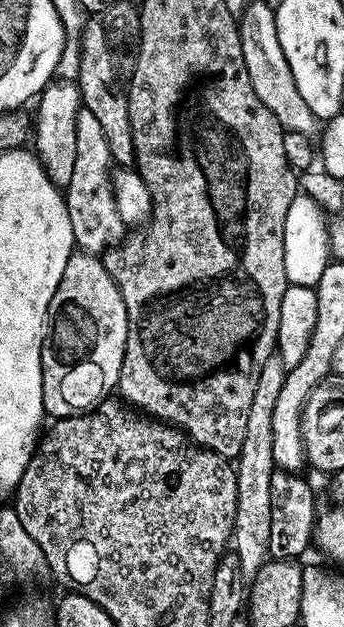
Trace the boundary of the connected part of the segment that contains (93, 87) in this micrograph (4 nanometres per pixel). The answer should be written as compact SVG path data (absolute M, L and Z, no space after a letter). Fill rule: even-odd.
M93 17L81 30L81 52L79 53L79 73L77 87L81 91L84 110L89 111L99 121L103 137L107 137L107 149L111 149L114 164L121 169L129 169L135 163L135 145L131 137L129 120L129 96L126 88L117 80L117 67L113 64L113 51L106 24ZM113 50L113 51L112 51Z

